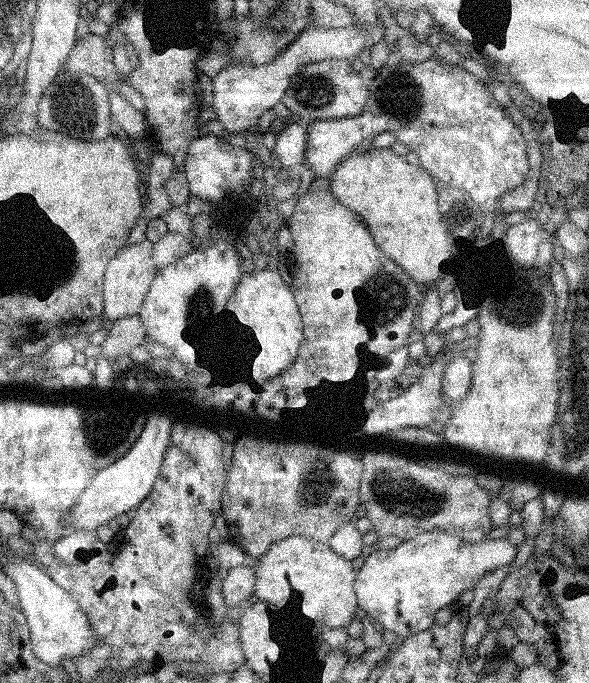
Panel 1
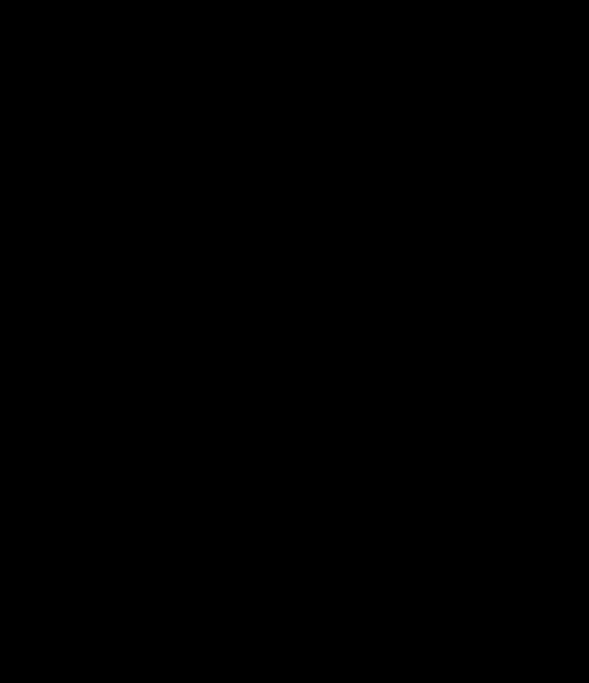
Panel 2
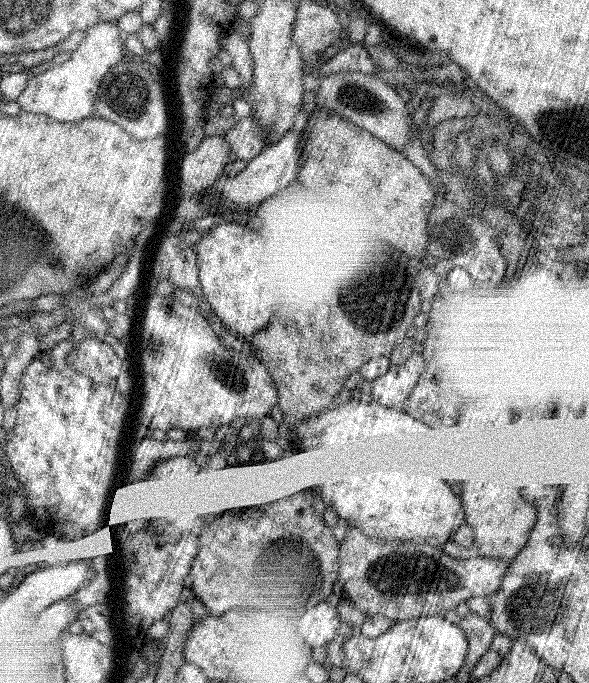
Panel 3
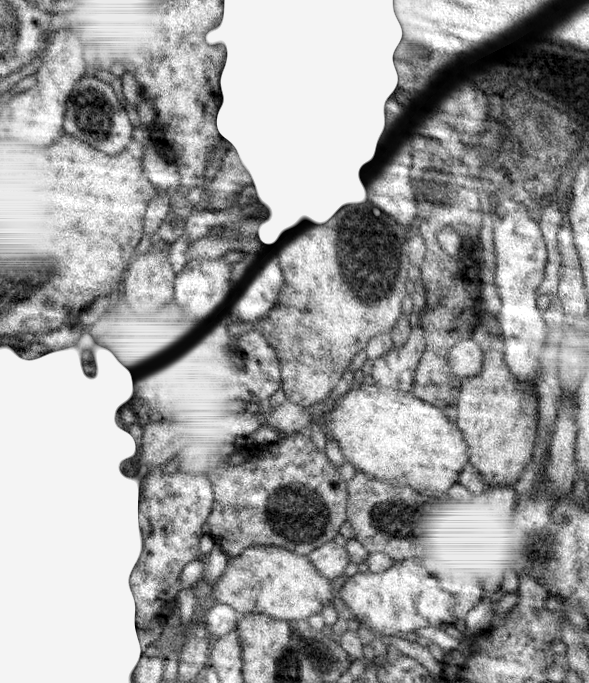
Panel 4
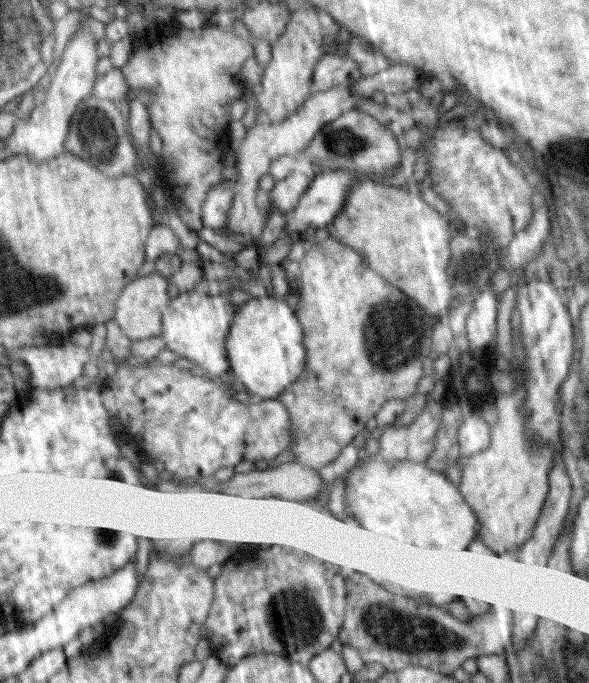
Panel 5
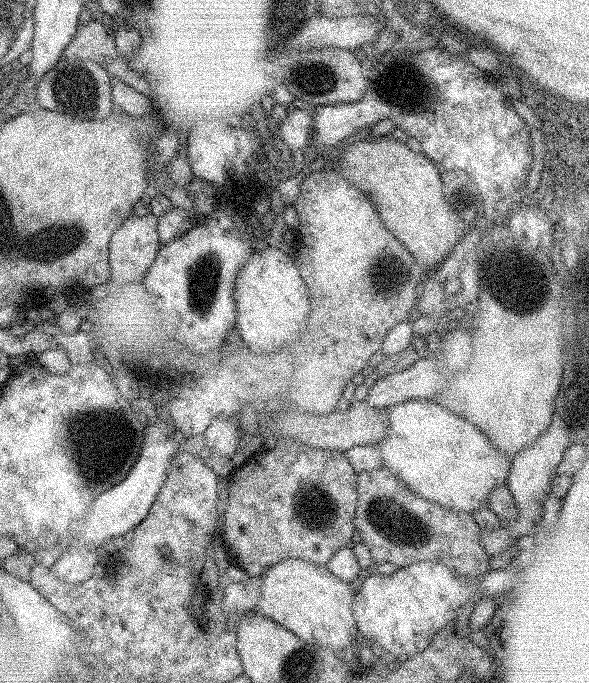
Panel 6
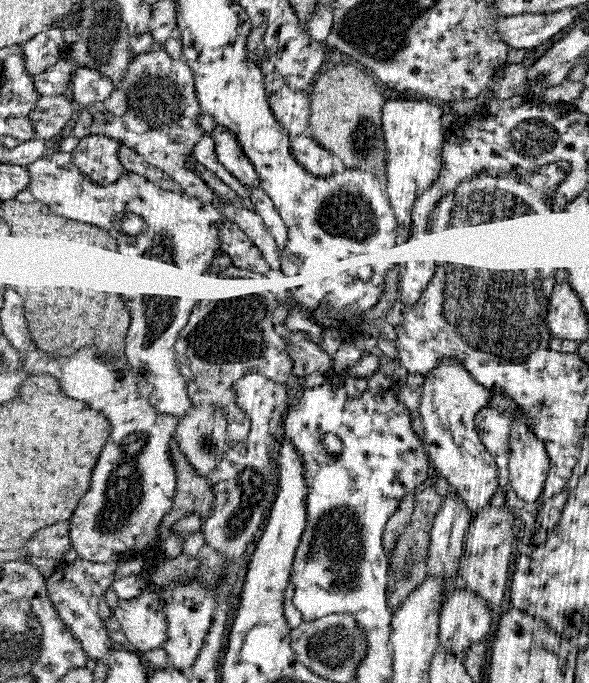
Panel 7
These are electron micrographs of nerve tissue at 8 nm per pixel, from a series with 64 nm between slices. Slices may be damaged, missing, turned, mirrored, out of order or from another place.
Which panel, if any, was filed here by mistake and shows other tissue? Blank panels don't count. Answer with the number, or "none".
7

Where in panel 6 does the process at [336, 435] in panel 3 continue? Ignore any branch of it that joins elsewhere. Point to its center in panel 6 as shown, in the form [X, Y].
[443, 458]

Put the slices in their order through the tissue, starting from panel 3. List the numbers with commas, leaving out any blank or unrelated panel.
3, 4, 5, 1, 6

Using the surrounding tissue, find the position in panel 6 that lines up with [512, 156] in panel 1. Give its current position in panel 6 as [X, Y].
[513, 147]

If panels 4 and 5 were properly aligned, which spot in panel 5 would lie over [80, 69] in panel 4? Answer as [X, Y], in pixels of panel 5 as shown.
[89, 89]

